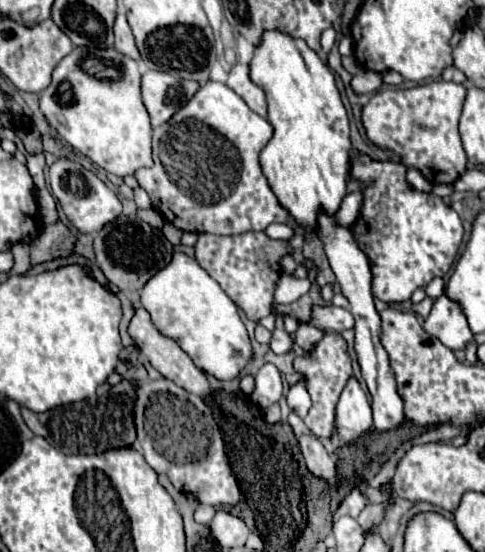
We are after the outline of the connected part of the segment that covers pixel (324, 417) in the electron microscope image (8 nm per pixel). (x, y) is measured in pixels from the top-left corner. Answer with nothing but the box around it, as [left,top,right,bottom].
[292,331,352,437]

